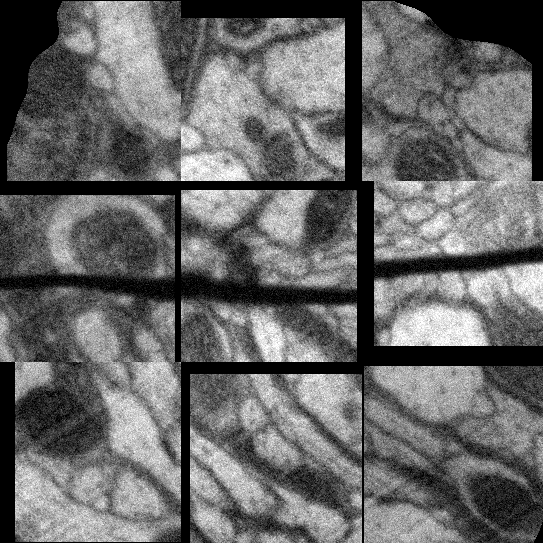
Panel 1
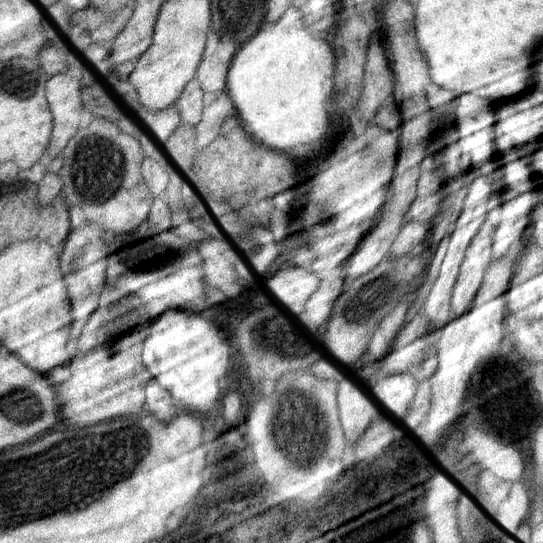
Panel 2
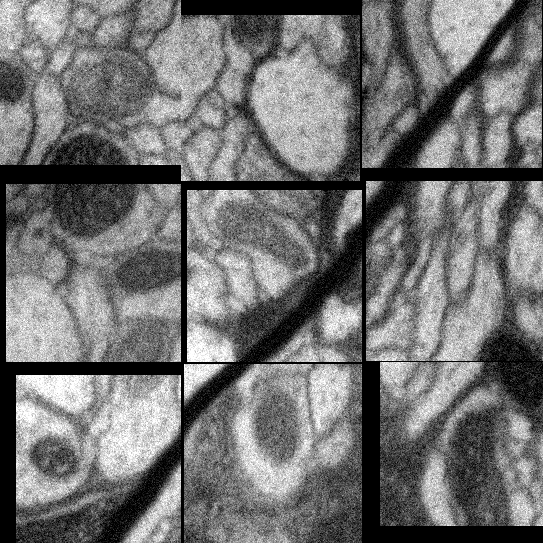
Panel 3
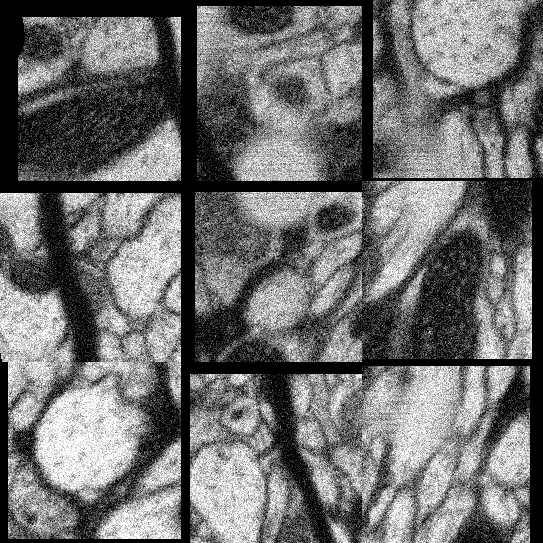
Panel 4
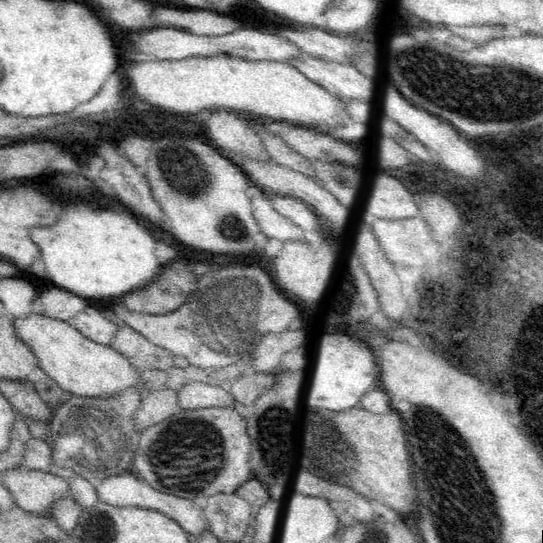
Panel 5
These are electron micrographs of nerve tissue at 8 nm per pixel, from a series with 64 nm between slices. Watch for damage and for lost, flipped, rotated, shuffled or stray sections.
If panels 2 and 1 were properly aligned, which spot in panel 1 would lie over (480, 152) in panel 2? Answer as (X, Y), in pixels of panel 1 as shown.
(287, 513)

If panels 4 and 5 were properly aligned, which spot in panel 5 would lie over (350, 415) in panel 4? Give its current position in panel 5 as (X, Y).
(227, 344)

